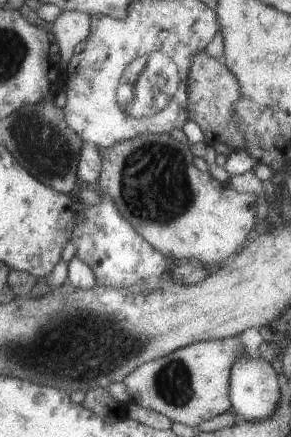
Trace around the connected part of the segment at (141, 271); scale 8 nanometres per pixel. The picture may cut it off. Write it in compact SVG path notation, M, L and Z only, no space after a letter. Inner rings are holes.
M105 192L96 206L88 206L85 220L74 228L72 243L77 246L76 256L81 257L97 273L98 283L116 288L128 287L149 277L165 277L173 268L173 261L156 249L122 215L115 201ZM170 265L170 271L164 273Z

